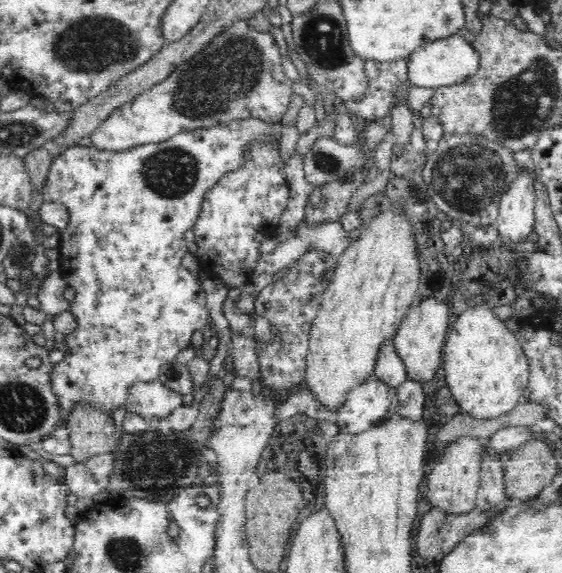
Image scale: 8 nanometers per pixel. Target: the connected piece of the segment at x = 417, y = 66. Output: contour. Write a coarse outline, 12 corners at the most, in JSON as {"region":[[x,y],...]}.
{"region":[[456,34],[417,48],[411,85],[462,84],[480,53]]}

